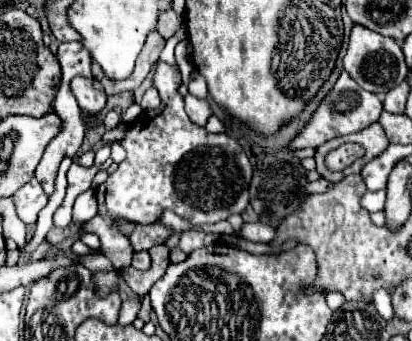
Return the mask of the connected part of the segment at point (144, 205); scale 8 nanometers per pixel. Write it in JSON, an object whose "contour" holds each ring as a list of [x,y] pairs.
{"contour":[[[166,62],[156,64],[154,87],[158,90],[160,106],[148,111],[144,120],[128,126],[122,146],[128,156],[118,164],[118,170],[104,182],[98,192],[98,216],[82,224],[74,234],[54,244],[56,250],[70,250],[82,234],[96,234],[106,248],[106,256],[122,270],[130,266],[132,252],[126,234],[120,230],[118,220],[150,224],[162,216],[164,210],[172,210],[192,224],[212,224],[226,220],[232,214],[244,212],[248,206],[248,188],[252,178],[252,164],[242,146],[232,138],[232,174],[230,174],[230,136],[212,134],[192,124],[184,112],[184,98],[178,92],[182,76]]]}

